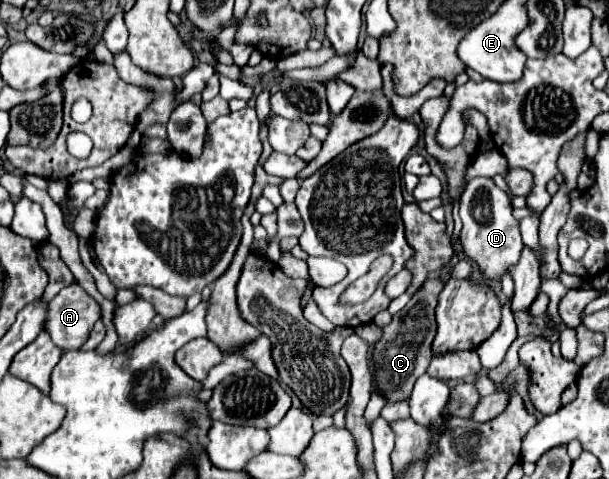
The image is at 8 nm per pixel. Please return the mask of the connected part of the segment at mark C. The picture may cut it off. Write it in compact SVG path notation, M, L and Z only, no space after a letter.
M427 279L425 287L419 293L415 293L413 299L397 315L393 315L393 321L381 327L381 339L373 347L373 365L375 365L373 387L387 399L387 403L409 399L417 377L423 375L429 367L429 361L433 357L431 343L437 331L435 307L441 289L443 289L441 279Z

